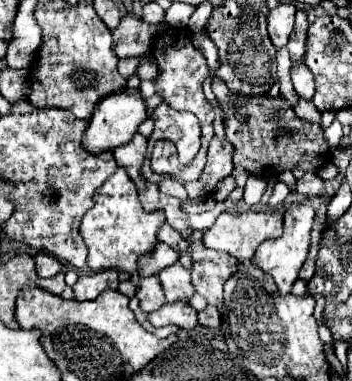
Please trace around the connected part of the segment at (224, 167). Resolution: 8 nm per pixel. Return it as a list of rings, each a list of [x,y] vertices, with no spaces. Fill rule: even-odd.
[[[213,136],[213,140],[209,142],[207,166],[205,166],[203,174],[195,182],[185,182],[185,188],[187,188],[191,200],[199,200],[203,196],[209,196],[215,190],[217,182],[231,174],[233,152],[235,152],[235,148],[229,140],[219,140],[217,136]]]

